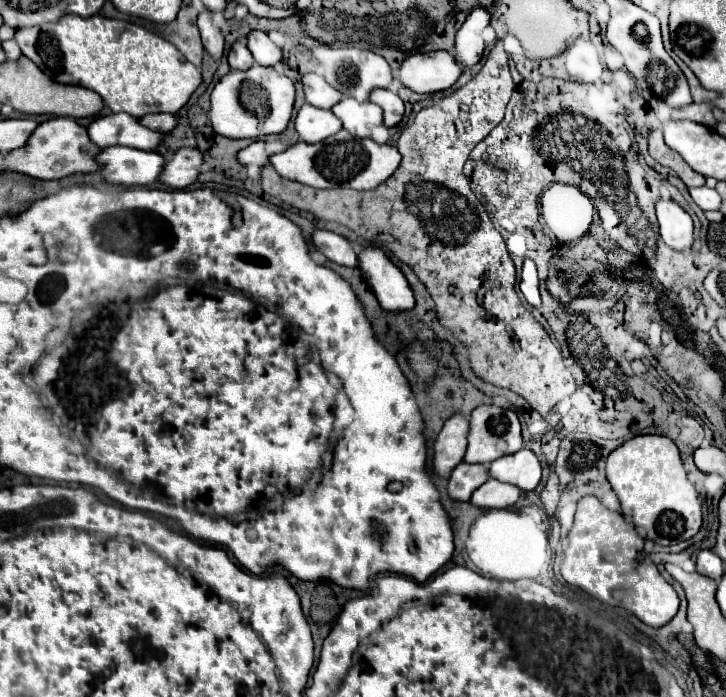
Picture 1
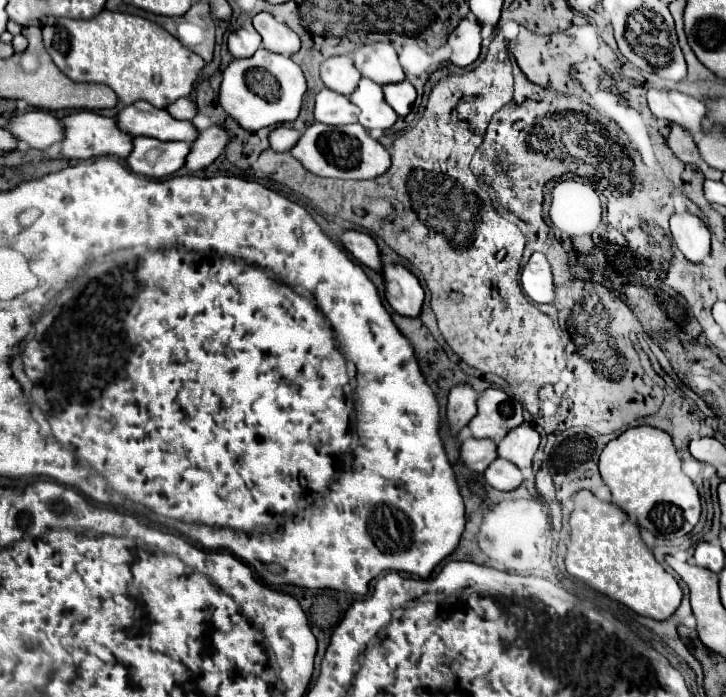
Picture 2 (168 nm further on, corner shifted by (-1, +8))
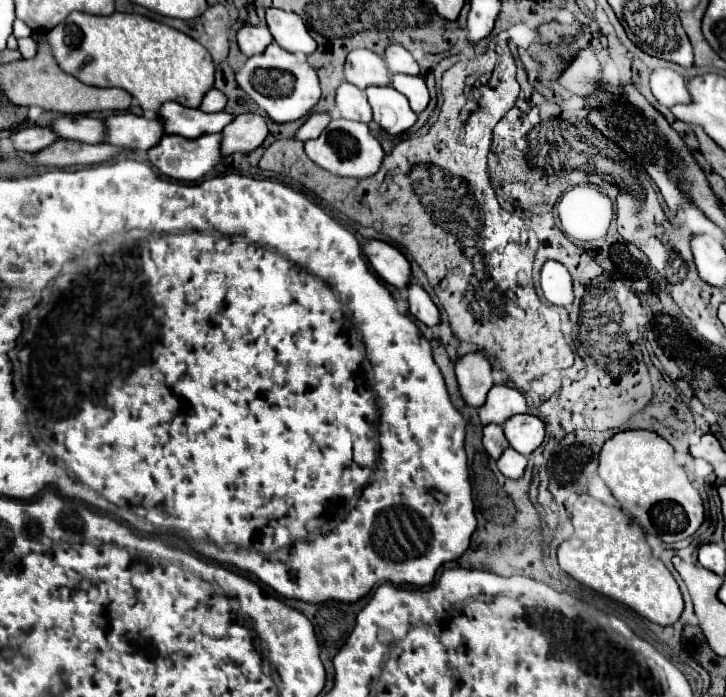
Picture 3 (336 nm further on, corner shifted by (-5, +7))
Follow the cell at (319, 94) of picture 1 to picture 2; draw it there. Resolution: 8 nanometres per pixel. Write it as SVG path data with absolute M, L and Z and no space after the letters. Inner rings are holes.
M335 56L321 64L321 82L325 88L333 92L341 92L343 96L353 94L359 84L361 74L353 66L349 56Z

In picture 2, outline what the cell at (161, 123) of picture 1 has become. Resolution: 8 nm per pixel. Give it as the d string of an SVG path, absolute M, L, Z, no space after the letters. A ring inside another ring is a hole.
M181 98L181 100L173 102L173 104L169 104L165 110L177 120L193 120L193 116L197 114L197 108L189 98Z

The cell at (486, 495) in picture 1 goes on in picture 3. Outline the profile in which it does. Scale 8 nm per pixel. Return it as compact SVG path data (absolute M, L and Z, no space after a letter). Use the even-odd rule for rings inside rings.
M507 447L497 461L497 467L505 477L519 479L527 467L527 457L521 457L521 453L517 453L513 447Z

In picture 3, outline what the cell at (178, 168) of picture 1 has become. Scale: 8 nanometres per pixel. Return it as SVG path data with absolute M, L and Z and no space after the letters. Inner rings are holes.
M257 113L237 115L235 121L223 129L221 151L223 155L231 155L235 151L249 153L257 149L265 141L267 135L269 135L267 117L257 115Z

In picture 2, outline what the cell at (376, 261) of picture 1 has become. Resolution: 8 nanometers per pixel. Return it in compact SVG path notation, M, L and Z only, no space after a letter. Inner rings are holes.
M383 264L385 300L401 316L419 316L423 304L423 288L413 272L401 264Z

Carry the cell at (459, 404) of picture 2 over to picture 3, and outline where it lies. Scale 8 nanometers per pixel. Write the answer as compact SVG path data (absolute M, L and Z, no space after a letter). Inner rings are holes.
M481 351L467 353L457 359L455 373L465 403L471 407L481 407L485 403L489 389L493 387L489 357Z

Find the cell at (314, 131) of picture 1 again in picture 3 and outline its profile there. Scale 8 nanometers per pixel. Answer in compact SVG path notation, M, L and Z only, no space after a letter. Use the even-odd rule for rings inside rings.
M343 83L337 89L337 105L335 105L335 111L343 119L351 119L351 121L369 123L373 119L371 105L367 103L365 91L363 89L357 89L355 85L349 85L349 83Z

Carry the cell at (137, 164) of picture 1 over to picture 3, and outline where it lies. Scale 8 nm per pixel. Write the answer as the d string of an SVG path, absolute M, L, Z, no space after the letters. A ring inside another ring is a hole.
M165 135L161 143L149 149L149 161L153 167L157 167L163 175L177 179L177 181L197 181L203 175L207 175L219 161L223 159L221 153L221 135L205 135L197 139L177 137L177 135Z

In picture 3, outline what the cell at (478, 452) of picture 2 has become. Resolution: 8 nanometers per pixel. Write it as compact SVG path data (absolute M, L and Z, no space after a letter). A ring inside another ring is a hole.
M485 425L483 427L483 445L485 445L485 451L493 457L493 459L499 459L501 453L507 449L507 441L505 441L505 435L503 435L503 427L501 425Z

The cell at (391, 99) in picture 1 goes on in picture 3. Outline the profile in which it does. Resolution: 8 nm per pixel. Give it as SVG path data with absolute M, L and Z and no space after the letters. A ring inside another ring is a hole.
M393 75L393 87L409 99L415 113L421 113L429 105L429 89L427 89L423 77L419 77L419 75Z

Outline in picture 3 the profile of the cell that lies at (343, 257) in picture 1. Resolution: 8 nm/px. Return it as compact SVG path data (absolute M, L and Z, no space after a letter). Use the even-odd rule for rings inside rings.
M373 239L365 245L363 253L367 255L367 259L373 265L373 269L377 271L377 275L383 281L387 281L389 285L393 285L397 289L405 289L411 283L411 263L397 247L389 245L385 241Z

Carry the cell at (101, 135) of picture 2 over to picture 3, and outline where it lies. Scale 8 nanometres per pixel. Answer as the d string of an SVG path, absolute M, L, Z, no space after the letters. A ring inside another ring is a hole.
M121 113L107 119L107 143L129 149L151 149L165 135L161 119L145 119L133 113Z

